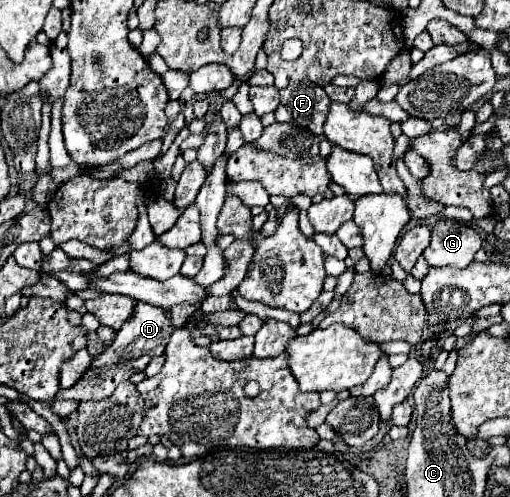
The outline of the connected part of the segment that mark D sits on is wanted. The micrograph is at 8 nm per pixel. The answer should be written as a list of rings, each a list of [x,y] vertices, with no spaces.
[[[136,301],[134,309],[138,309],[136,313],[132,313],[132,317],[126,321],[126,325],[122,325],[122,329],[118,331],[114,343],[110,347],[106,347],[104,353],[96,355],[90,369],[84,373],[84,377],[70,389],[60,389],[57,399],[74,399],[78,403],[82,401],[100,401],[100,399],[106,399],[114,393],[114,389],[130,379],[134,373],[140,373],[146,369],[148,361],[156,355],[162,355],[168,341],[170,341],[170,335],[174,331],[174,325],[170,323],[170,313],[166,309],[158,309],[154,305],[148,305],[148,303],[142,303],[142,301]]]

